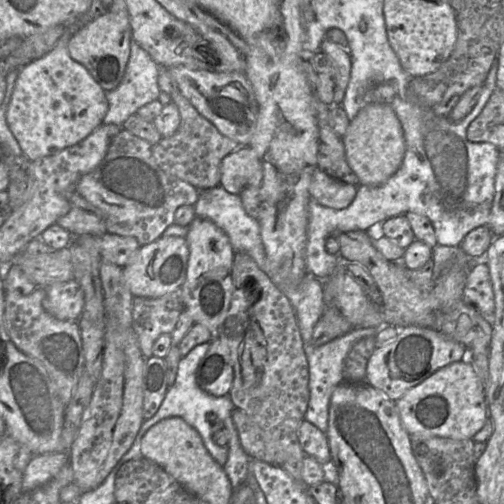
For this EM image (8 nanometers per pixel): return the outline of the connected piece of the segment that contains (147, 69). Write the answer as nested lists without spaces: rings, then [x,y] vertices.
[[[132,41],[129,60],[121,82],[115,89],[105,93],[108,102],[108,110],[102,123],[121,126],[127,118],[136,115],[139,108],[152,101],[162,100],[164,104],[169,103],[169,96],[162,95],[158,86],[158,78],[161,71],[162,68],[152,60],[149,54],[135,41]]]

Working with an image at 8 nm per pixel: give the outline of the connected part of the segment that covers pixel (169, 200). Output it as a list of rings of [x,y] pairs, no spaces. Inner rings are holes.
[[[124,129],[111,139],[101,162],[80,177],[75,191],[101,213],[106,224],[106,233],[133,237],[141,245],[161,238],[165,230],[174,224],[176,210],[181,206],[194,205],[200,192],[188,182],[165,173],[152,156],[152,144]]]

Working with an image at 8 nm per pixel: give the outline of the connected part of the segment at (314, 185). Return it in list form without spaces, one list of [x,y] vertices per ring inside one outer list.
[[[316,168],[309,184],[310,197],[320,205],[336,210],[348,207],[357,194],[358,186],[329,176]]]

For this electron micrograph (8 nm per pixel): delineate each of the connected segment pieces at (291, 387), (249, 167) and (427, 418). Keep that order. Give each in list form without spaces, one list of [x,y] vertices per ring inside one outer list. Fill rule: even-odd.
[[[235,252],[232,265],[233,294],[229,311],[215,330],[215,337],[244,335],[240,359],[234,364],[234,379],[228,393],[234,406],[232,420],[239,442],[251,459],[257,458],[286,470],[301,482],[302,461],[306,457],[299,439],[298,428],[309,402],[309,367],[294,308],[287,295],[262,271],[255,261],[242,252]]]
[[[239,147],[221,162],[220,183],[228,193],[240,194],[248,185],[260,185],[263,165],[257,153],[250,147]]]
[[[468,360],[439,369],[410,388],[395,404],[401,424],[411,437],[422,434],[456,440],[471,439],[489,418],[483,384]]]

